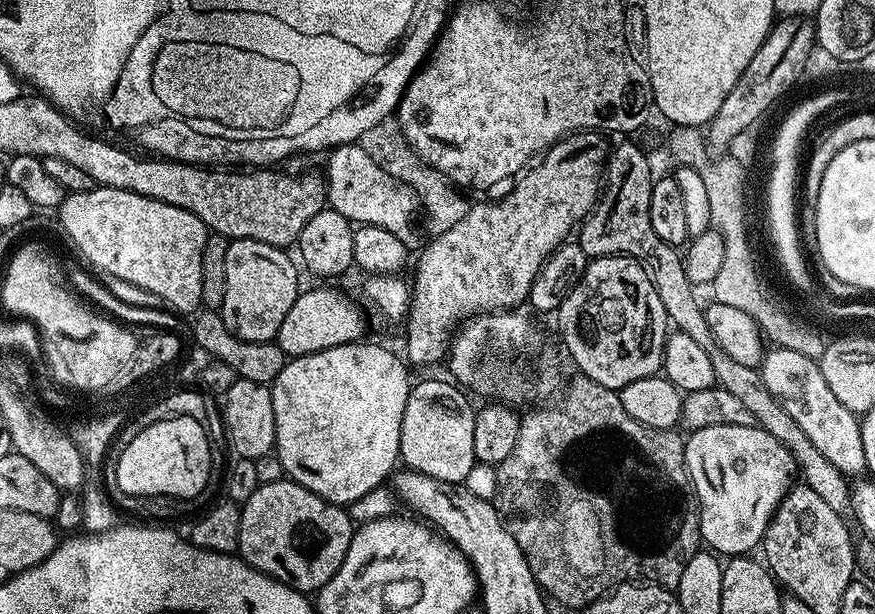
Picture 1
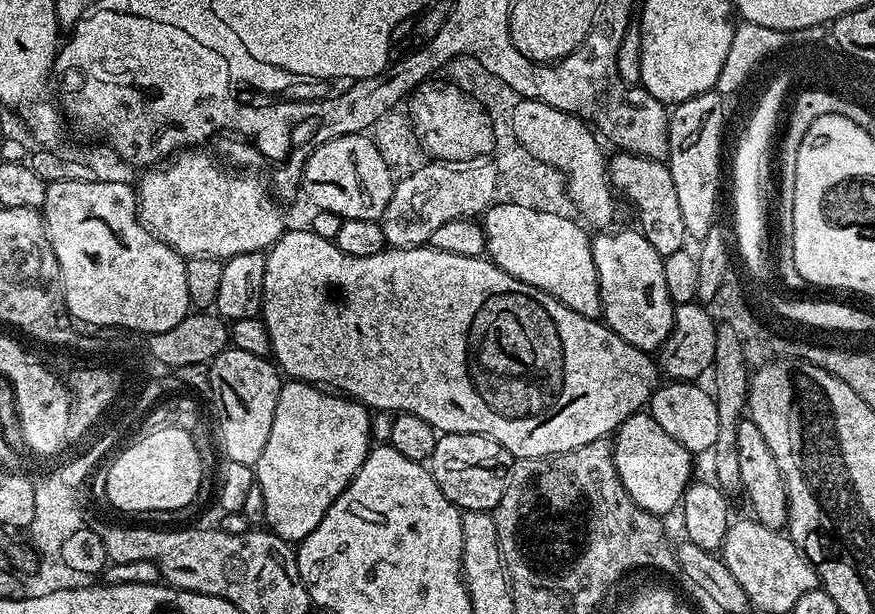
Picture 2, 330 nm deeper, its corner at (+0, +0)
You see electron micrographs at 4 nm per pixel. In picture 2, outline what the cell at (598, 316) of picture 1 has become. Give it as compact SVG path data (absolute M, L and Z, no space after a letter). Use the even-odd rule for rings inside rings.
M496 202L487 212L482 216L482 227L484 230L484 247L486 249L487 259L491 260L493 264L503 270L506 274L510 274L514 278L518 278L522 282L526 282L530 286L534 286L538 290L542 290L546 294L550 294L556 300L561 300L567 308L574 310L578 314L587 316L589 318L596 318L601 315L600 309L600 283L598 282L598 270L594 266L594 254L592 253L592 241L589 233L584 233L585 229L579 223L575 224L574 221L568 217L568 214L558 213L543 213L540 210L532 210L529 207L518 206L509 202Z

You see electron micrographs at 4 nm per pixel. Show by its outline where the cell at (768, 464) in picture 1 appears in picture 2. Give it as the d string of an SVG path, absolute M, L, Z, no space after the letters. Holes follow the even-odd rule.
M638 411L623 420L614 433L611 446L620 481L639 508L664 518L675 504L677 507L683 501L684 490L693 479L693 453L688 452L686 446L674 442L674 438L670 438L670 434L666 434L647 411Z

